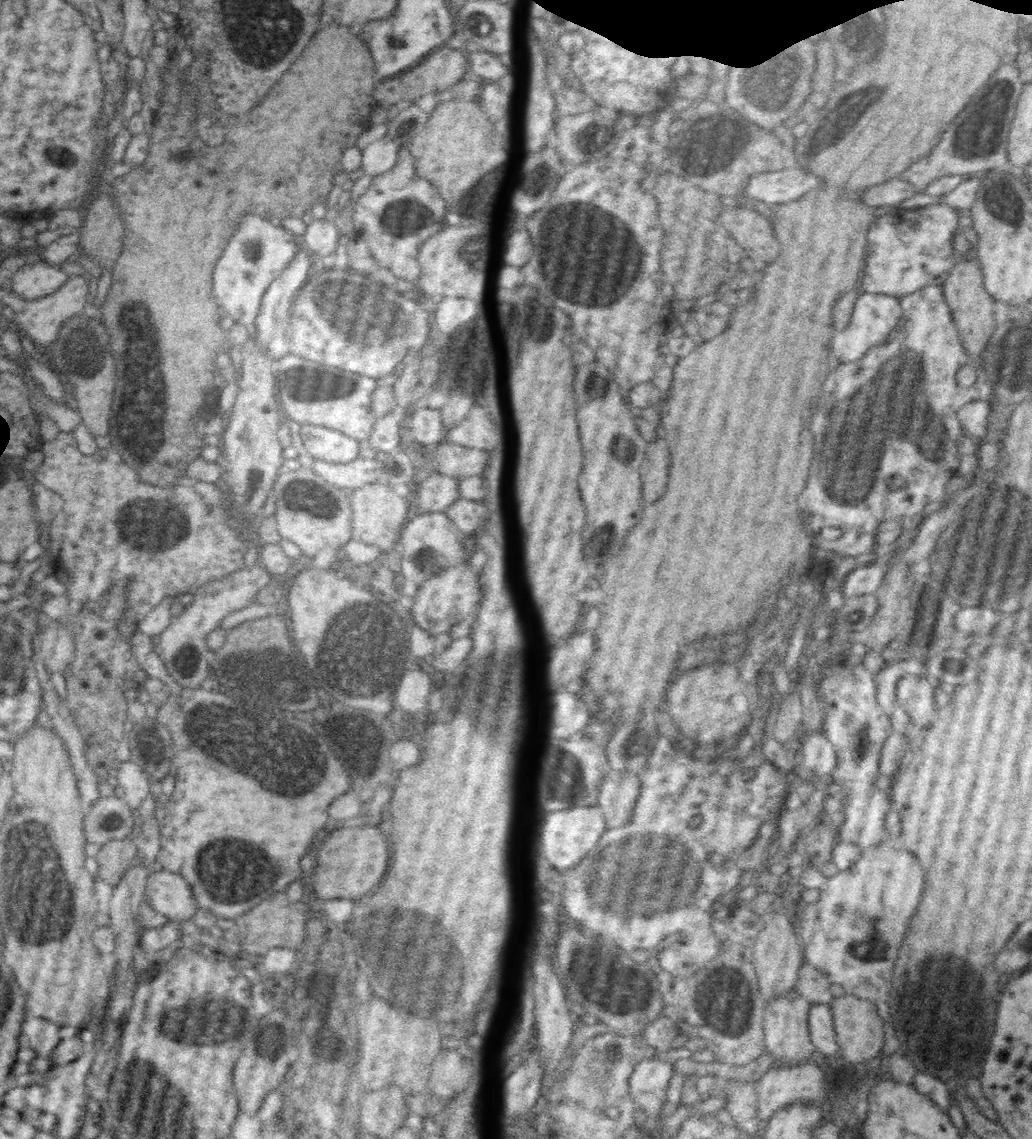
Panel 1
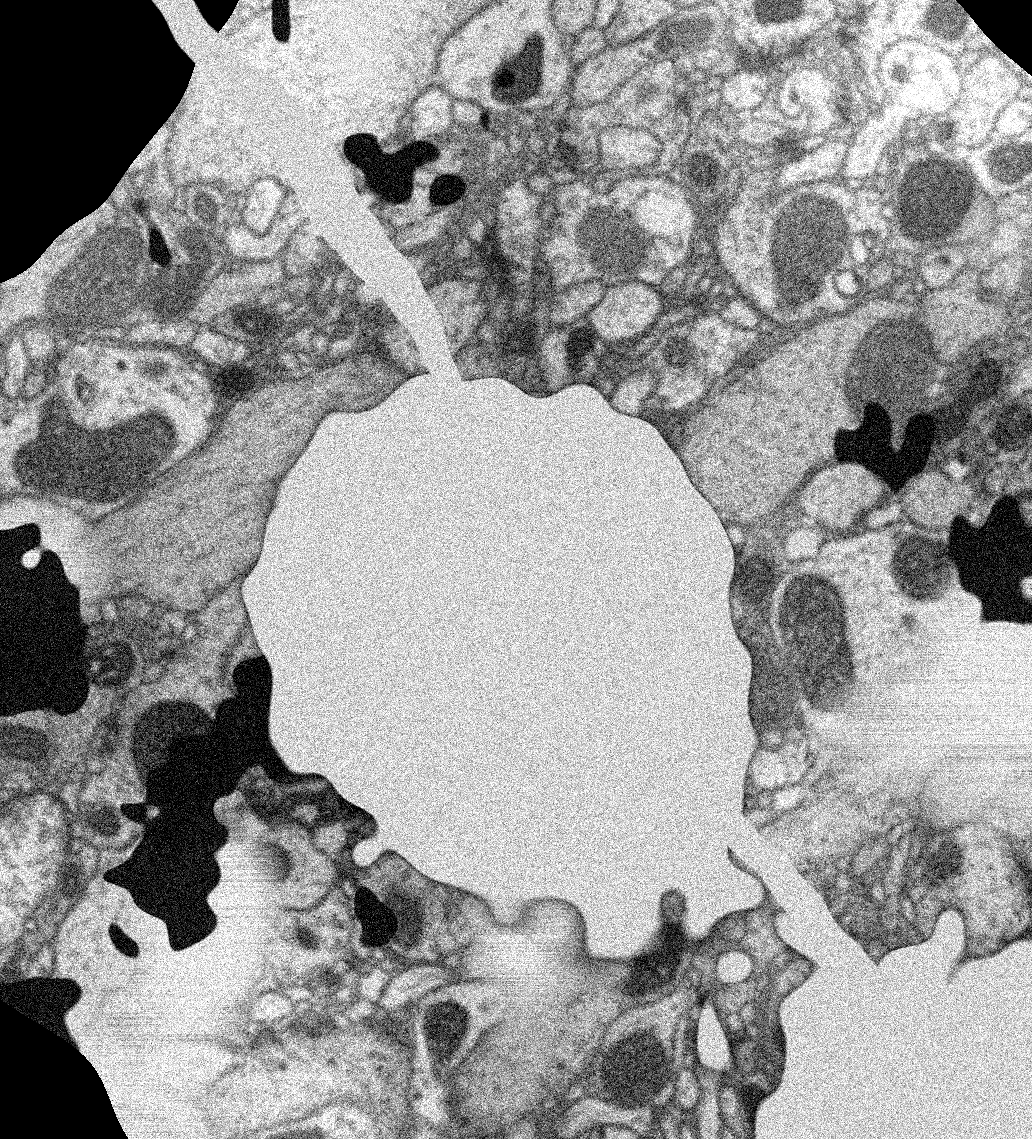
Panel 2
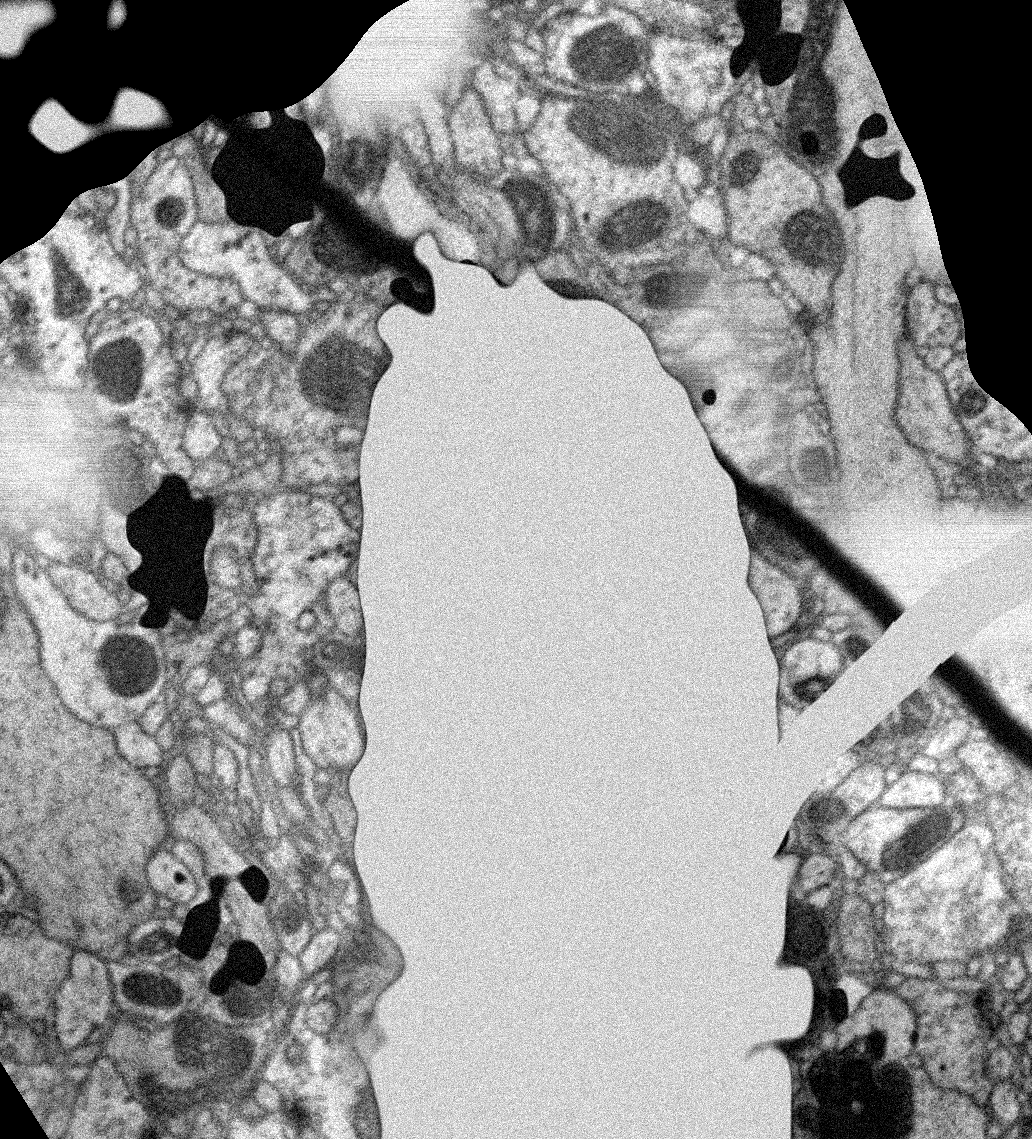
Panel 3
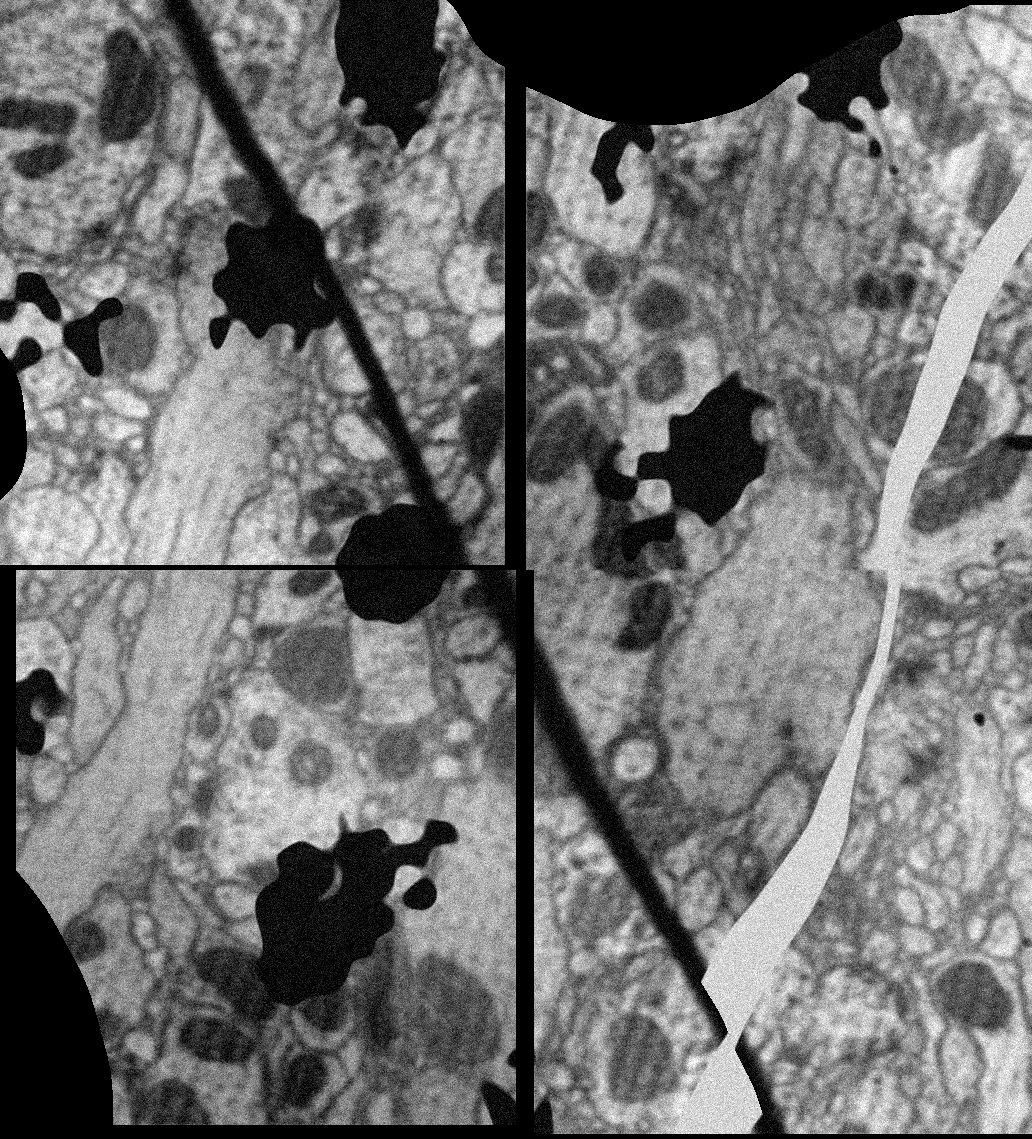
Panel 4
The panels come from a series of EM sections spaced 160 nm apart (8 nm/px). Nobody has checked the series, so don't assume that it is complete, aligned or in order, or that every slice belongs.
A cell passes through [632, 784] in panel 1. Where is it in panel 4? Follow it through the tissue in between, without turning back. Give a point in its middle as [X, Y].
[699, 901]

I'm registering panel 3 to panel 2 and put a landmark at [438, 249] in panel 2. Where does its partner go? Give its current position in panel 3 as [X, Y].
[279, 756]

